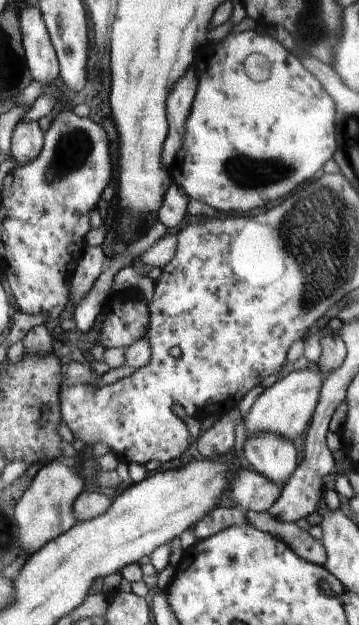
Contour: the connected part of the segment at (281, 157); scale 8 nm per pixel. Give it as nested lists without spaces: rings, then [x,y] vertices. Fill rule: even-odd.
[[[241,31],[220,41],[214,44],[214,54],[202,54],[200,62],[196,62],[196,68],[200,68],[200,96],[195,96],[196,108],[192,108],[188,124],[184,124],[184,148],[180,148],[168,172],[190,199],[231,215],[236,212],[230,210],[246,212],[260,208],[262,202],[274,202],[314,178],[336,150],[336,106],[323,84],[300,64],[299,57],[288,52],[271,34]],[[256,53],[266,56],[272,68],[278,68],[270,70],[272,74],[264,82],[252,80],[244,69],[244,60]]]

